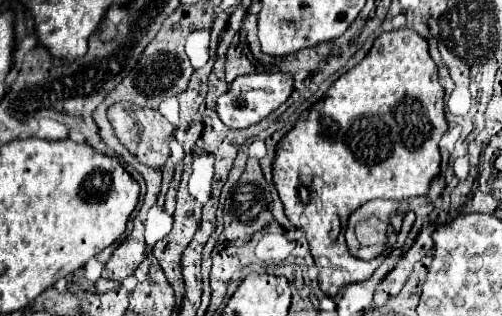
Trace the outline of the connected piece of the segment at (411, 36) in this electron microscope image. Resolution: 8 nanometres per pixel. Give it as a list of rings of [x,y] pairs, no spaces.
[[[397,29],[397,31],[387,31],[387,33],[381,33],[371,51],[367,53],[367,57],[357,63],[353,69],[349,69],[345,75],[341,75],[331,87],[329,91],[325,93],[325,97],[321,101],[317,101],[311,109],[309,109],[309,115],[307,119],[301,119],[295,123],[295,127],[279,141],[277,145],[277,155],[275,155],[275,161],[273,161],[273,183],[275,183],[275,189],[283,201],[283,207],[285,207],[285,215],[287,219],[295,225],[295,227],[301,227],[301,231],[305,233],[307,241],[309,241],[309,247],[311,247],[311,255],[315,259],[315,265],[319,269],[319,287],[325,295],[329,297],[335,297],[345,285],[349,283],[359,283],[359,281],[365,281],[371,277],[373,269],[371,269],[371,261],[361,261],[357,257],[353,257],[345,245],[345,237],[343,237],[343,225],[347,223],[349,219],[349,213],[353,213],[359,205],[363,205],[365,201],[371,201],[371,199],[409,199],[409,197],[419,197],[419,195],[425,195],[429,191],[429,185],[433,181],[433,177],[439,175],[439,169],[441,169],[441,153],[439,153],[439,139],[443,137],[443,133],[447,131],[447,121],[445,121],[445,115],[443,115],[443,87],[439,85],[437,81],[437,65],[433,63],[433,59],[429,57],[429,47],[427,47],[427,41],[413,29]]]

